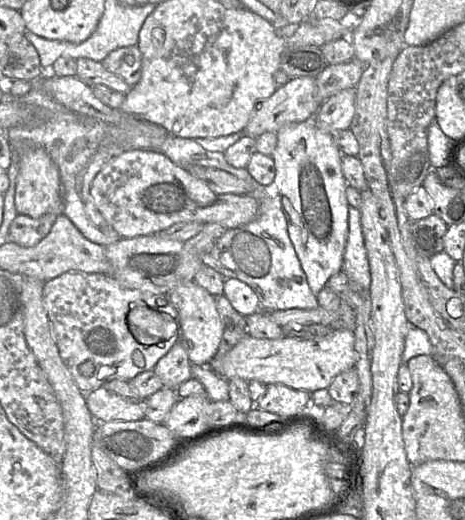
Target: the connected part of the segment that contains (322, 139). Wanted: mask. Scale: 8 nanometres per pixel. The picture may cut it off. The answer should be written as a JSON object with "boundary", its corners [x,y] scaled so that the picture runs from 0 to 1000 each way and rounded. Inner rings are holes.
{"boundary":[[[675,229],[613,240],[596,254],[596,281],[585,296],[594,337],[578,358],[604,379],[630,467],[669,560],[682,567],[708,535],[738,517],[738,496],[748,456],[751,394],[744,383],[746,350],[735,331],[735,298],[718,275],[718,260],[682,244]]]}

